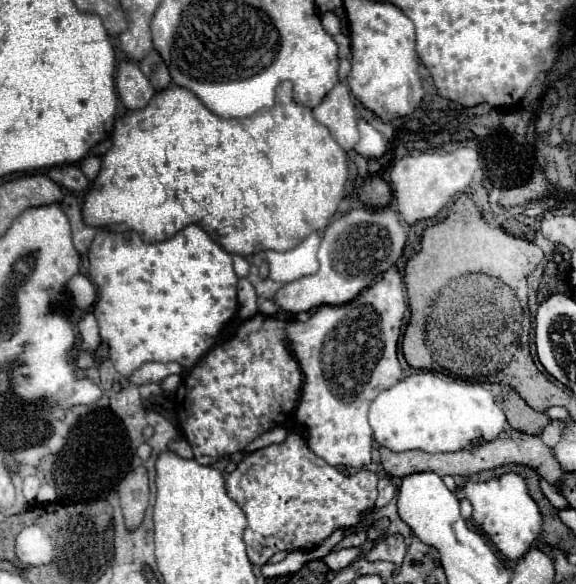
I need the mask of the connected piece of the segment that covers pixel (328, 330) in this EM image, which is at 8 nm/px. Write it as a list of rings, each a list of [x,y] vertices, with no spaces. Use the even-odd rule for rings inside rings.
[[[392,265],[382,279],[364,289],[354,301],[346,305],[320,305],[308,321],[294,320],[286,325],[286,337],[292,345],[296,361],[304,373],[302,393],[296,405],[296,419],[304,423],[310,431],[308,447],[330,465],[344,465],[362,469],[372,461],[372,429],[368,423],[368,407],[374,397],[396,385],[402,377],[402,367],[398,363],[398,339],[402,329],[402,319],[406,313],[404,281],[396,265]]]

